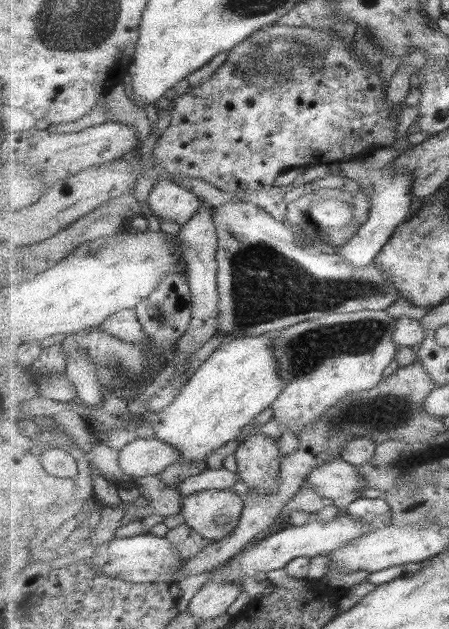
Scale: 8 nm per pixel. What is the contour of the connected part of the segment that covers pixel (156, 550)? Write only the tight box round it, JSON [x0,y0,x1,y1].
[95,533,187,584]

